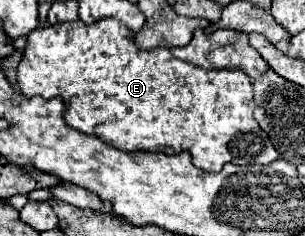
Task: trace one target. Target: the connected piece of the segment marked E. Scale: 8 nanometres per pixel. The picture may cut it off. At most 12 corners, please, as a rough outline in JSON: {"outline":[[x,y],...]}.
{"outline":[[116,18],[28,34],[24,96],[120,150],[272,164],[242,70]]}

